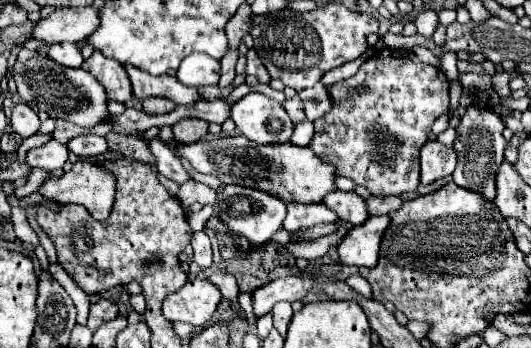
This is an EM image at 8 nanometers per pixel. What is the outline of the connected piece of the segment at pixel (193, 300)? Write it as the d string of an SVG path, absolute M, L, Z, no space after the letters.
M190 277L180 291L166 297L162 311L170 321L186 321L194 327L202 327L210 321L220 301L222 293L214 283L208 279Z

